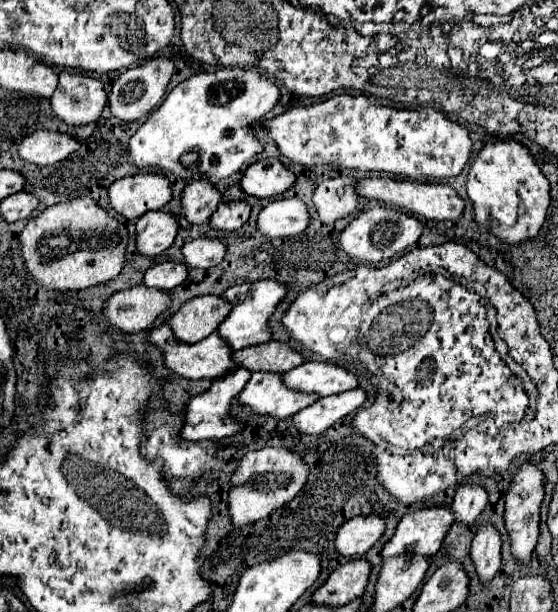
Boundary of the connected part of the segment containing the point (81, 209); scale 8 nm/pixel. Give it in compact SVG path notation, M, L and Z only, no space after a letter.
M76 197L56 203L32 217L18 235L18 251L24 259L28 277L50 291L80 291L114 279L124 265L128 231L124 223L110 217L90 197Z

